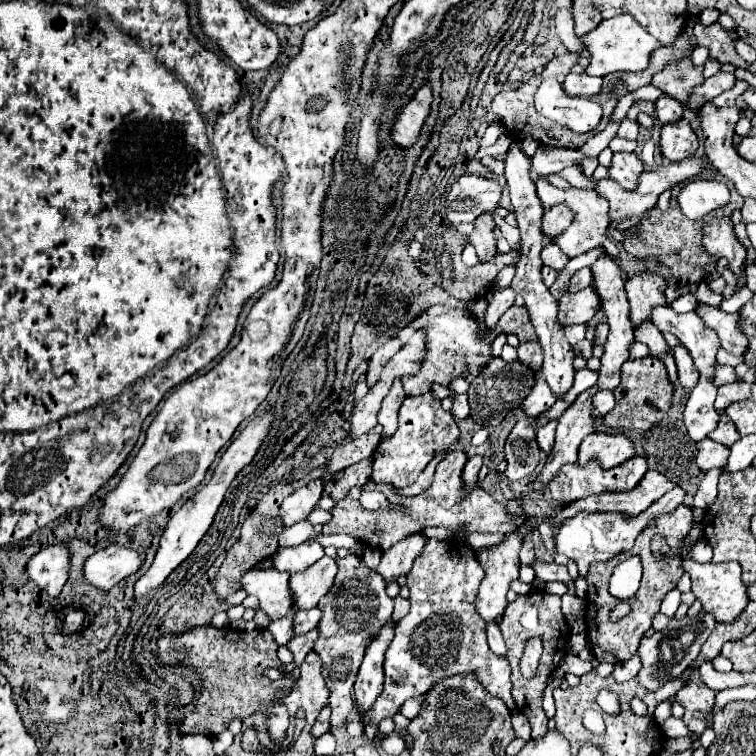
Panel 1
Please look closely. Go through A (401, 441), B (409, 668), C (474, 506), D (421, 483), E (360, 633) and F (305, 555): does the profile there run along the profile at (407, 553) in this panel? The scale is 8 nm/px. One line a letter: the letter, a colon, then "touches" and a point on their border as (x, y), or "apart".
A: apart
B: touches (416, 557)
C: touches (402, 538)
D: apart
E: touches (381, 576)
F: apart

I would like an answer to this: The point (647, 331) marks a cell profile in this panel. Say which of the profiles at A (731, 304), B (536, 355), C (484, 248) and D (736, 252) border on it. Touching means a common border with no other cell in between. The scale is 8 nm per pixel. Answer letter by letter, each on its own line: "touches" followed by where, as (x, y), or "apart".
A: apart
B: apart
C: apart
D: apart

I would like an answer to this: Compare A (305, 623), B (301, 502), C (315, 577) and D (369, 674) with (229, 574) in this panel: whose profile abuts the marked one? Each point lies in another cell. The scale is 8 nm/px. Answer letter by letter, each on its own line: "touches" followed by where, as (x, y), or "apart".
A: apart
B: touches (282, 502)
C: apart
D: apart

